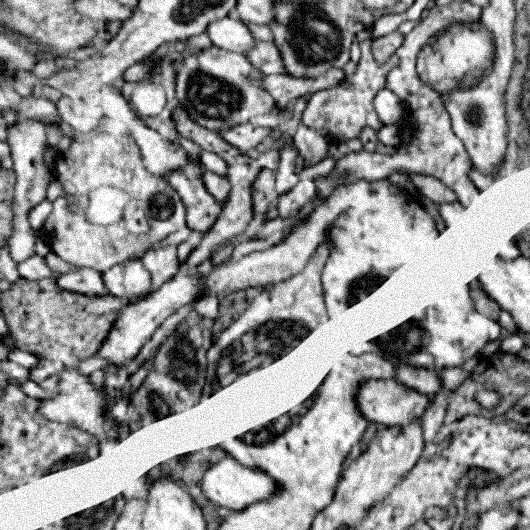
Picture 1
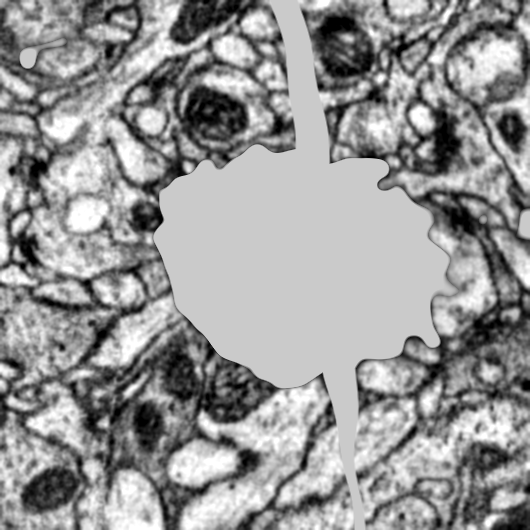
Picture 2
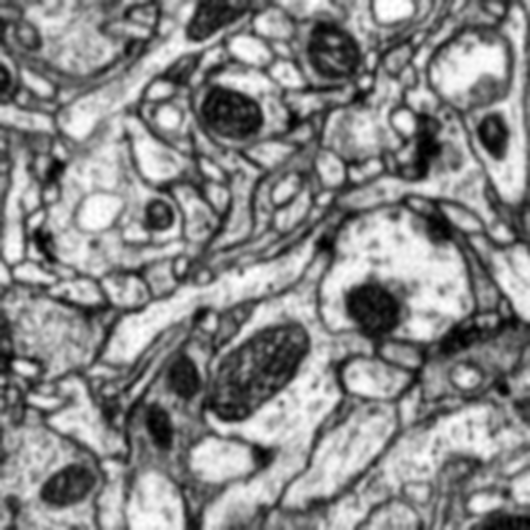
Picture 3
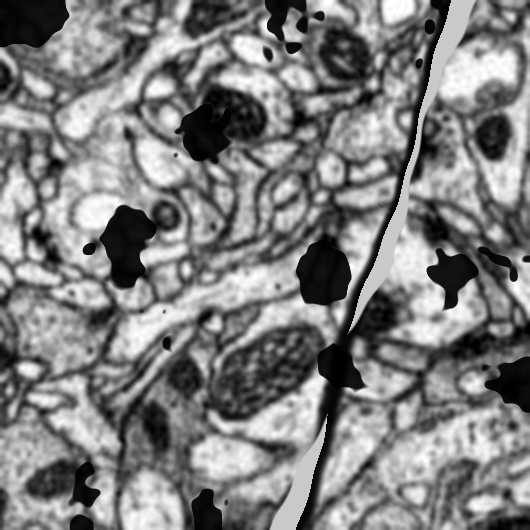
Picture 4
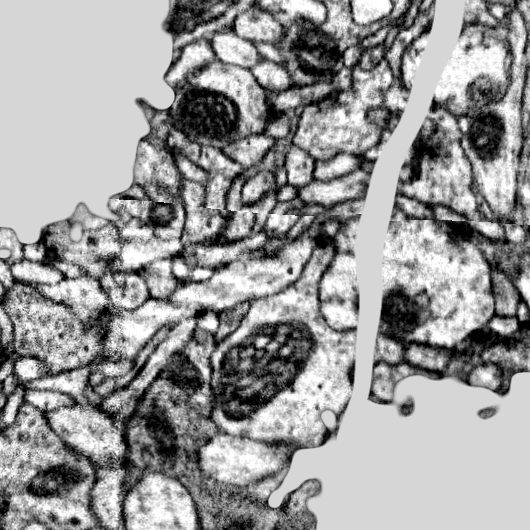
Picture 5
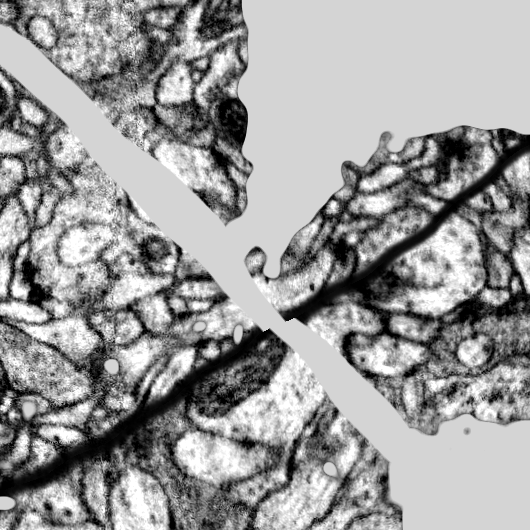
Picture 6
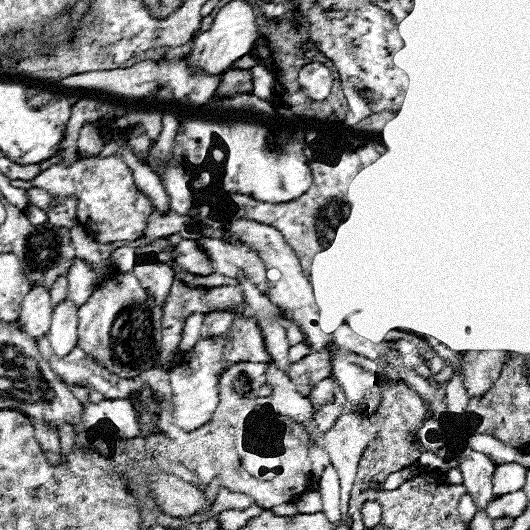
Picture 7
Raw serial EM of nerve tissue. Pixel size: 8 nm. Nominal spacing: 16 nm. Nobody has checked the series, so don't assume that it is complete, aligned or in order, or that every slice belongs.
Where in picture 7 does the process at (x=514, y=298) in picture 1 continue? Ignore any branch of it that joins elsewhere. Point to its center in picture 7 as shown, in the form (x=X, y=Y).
(x=233, y=31)

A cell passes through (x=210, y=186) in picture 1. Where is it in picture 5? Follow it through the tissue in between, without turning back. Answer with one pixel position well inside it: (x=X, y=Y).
(x=193, y=194)

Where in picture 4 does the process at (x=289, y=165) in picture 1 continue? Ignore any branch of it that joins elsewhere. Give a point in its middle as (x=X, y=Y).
(x=287, y=219)

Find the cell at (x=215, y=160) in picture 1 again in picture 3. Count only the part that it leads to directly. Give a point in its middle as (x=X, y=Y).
(x=212, y=172)

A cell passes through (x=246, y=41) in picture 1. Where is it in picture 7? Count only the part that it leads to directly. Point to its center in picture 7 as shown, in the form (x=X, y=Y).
(x=63, y=332)

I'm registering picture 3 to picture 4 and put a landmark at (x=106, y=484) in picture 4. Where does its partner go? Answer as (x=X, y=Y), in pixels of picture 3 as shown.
(x=115, y=489)

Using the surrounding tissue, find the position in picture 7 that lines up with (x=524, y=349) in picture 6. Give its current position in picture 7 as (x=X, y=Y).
(x=302, y=32)

